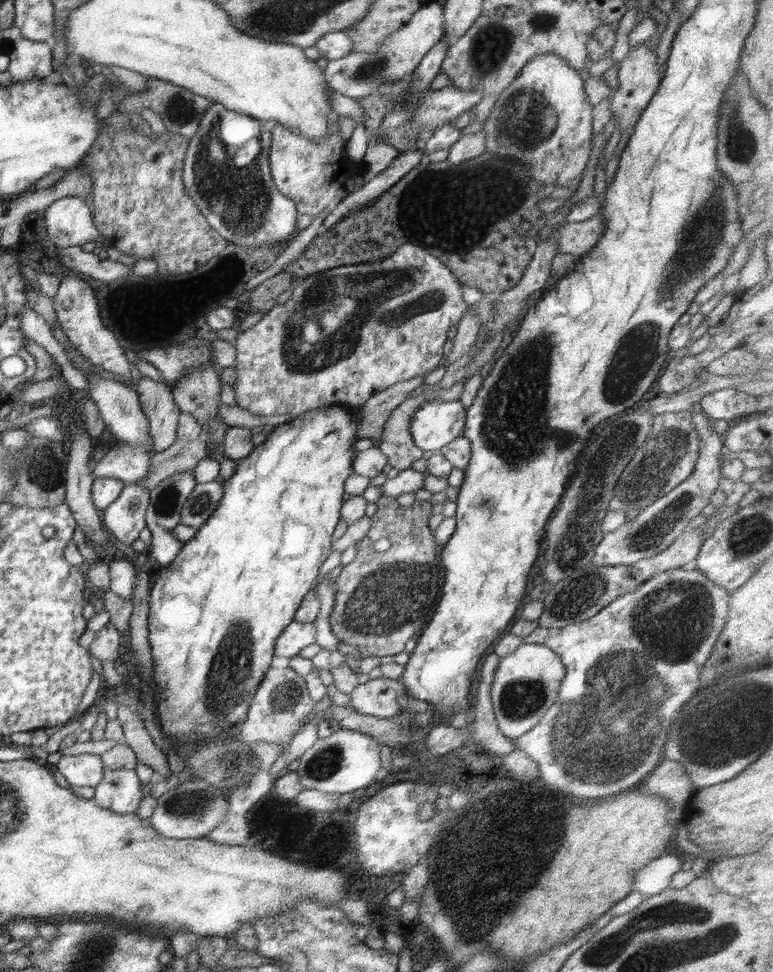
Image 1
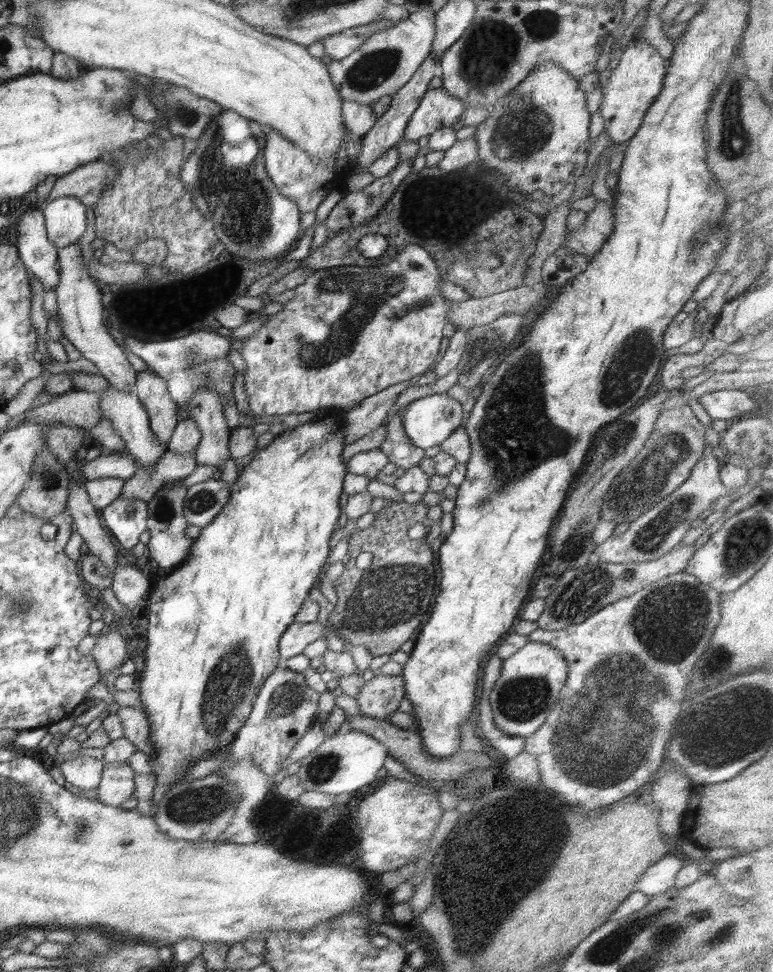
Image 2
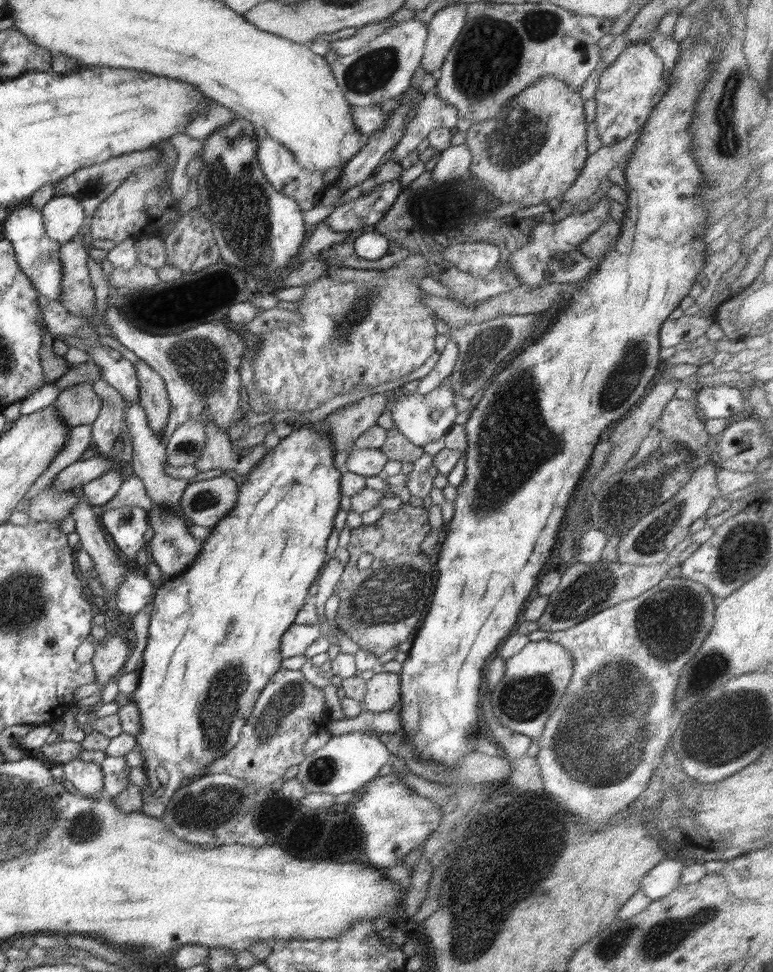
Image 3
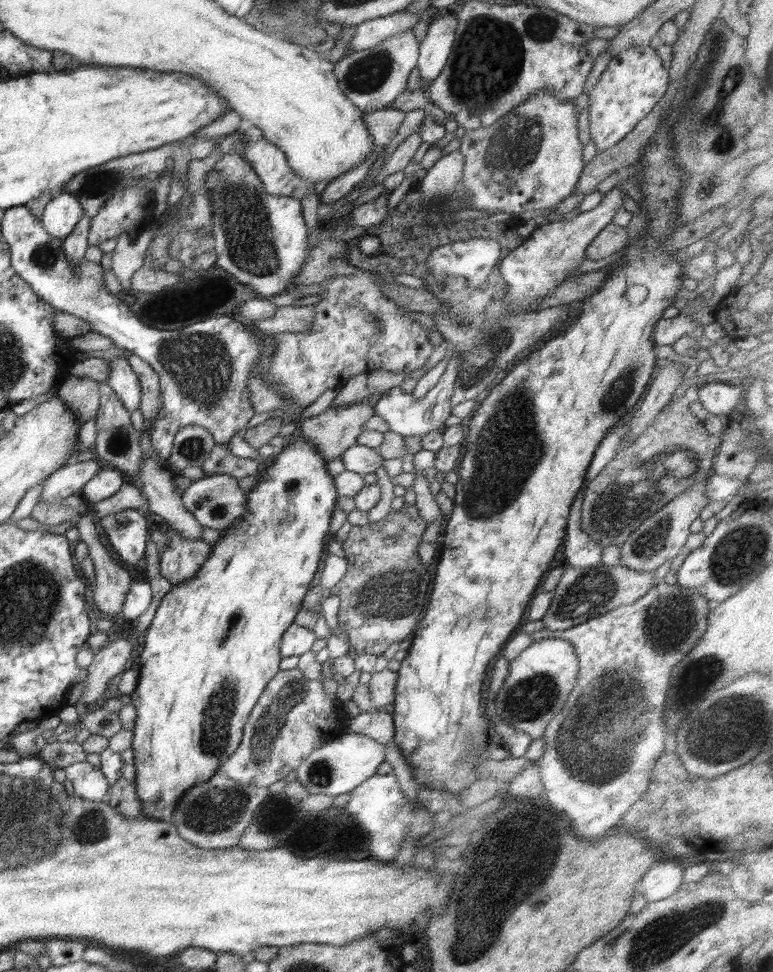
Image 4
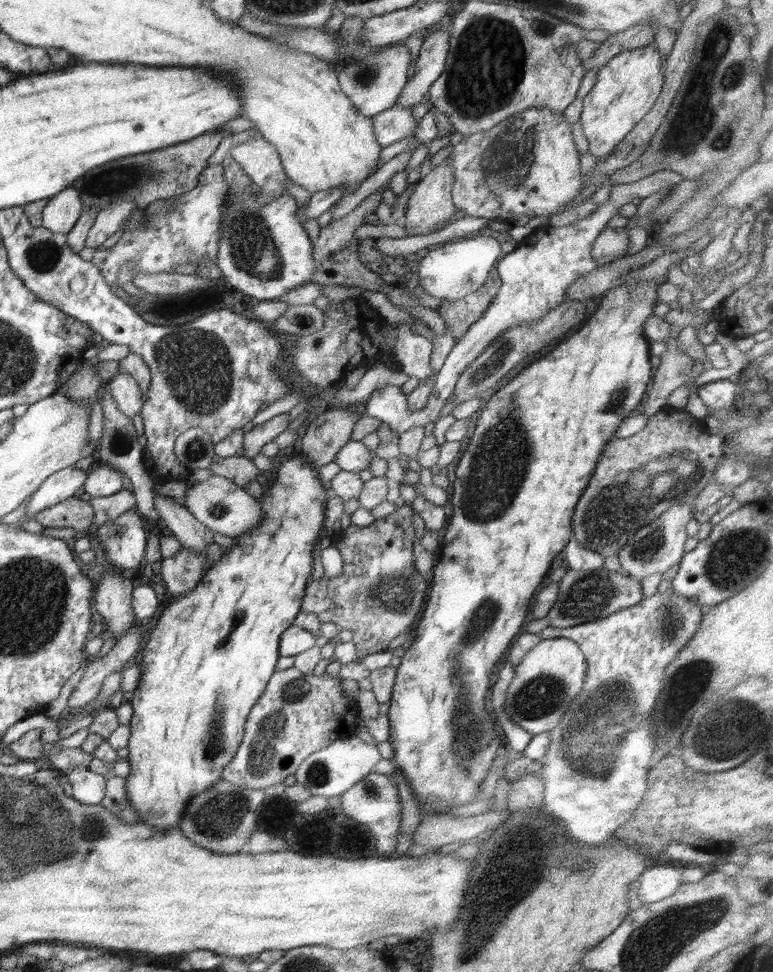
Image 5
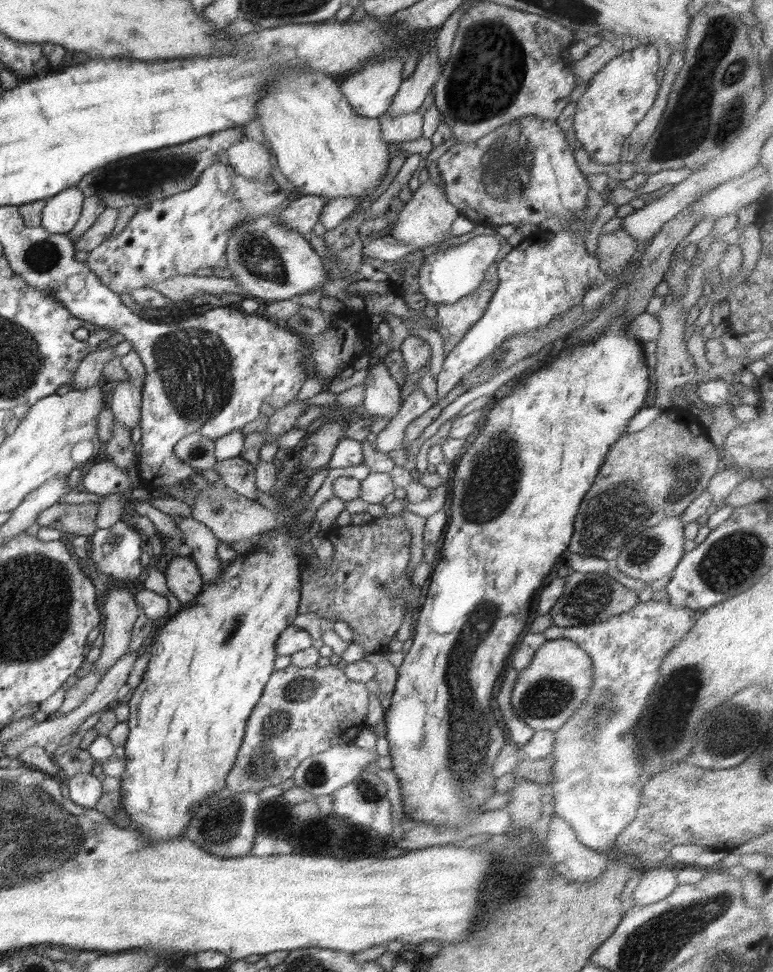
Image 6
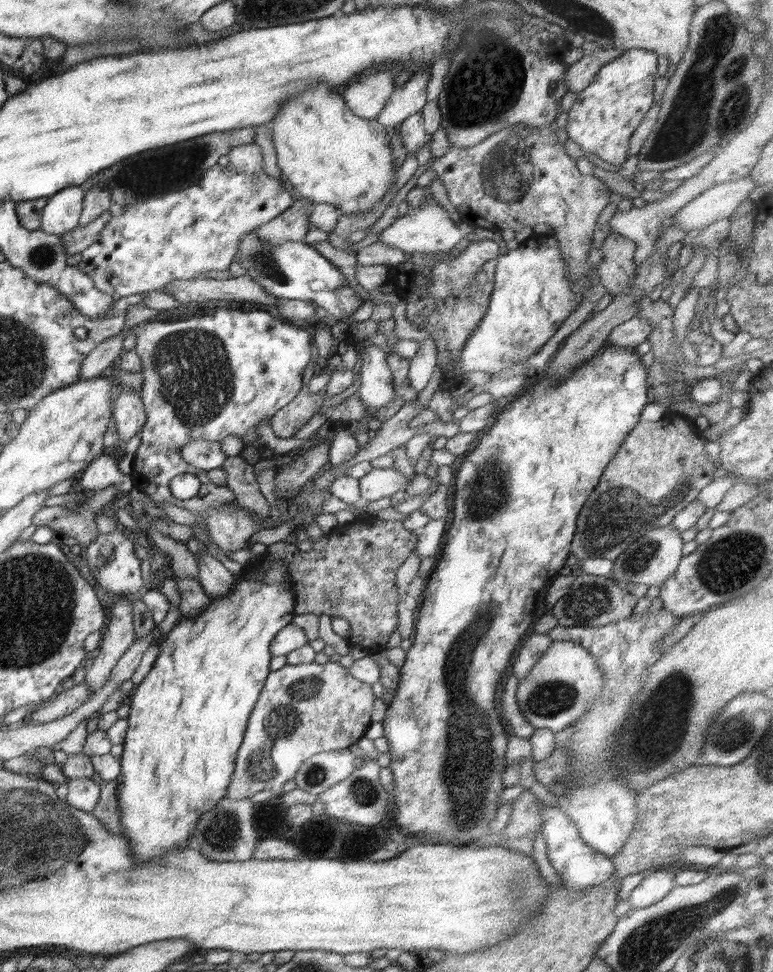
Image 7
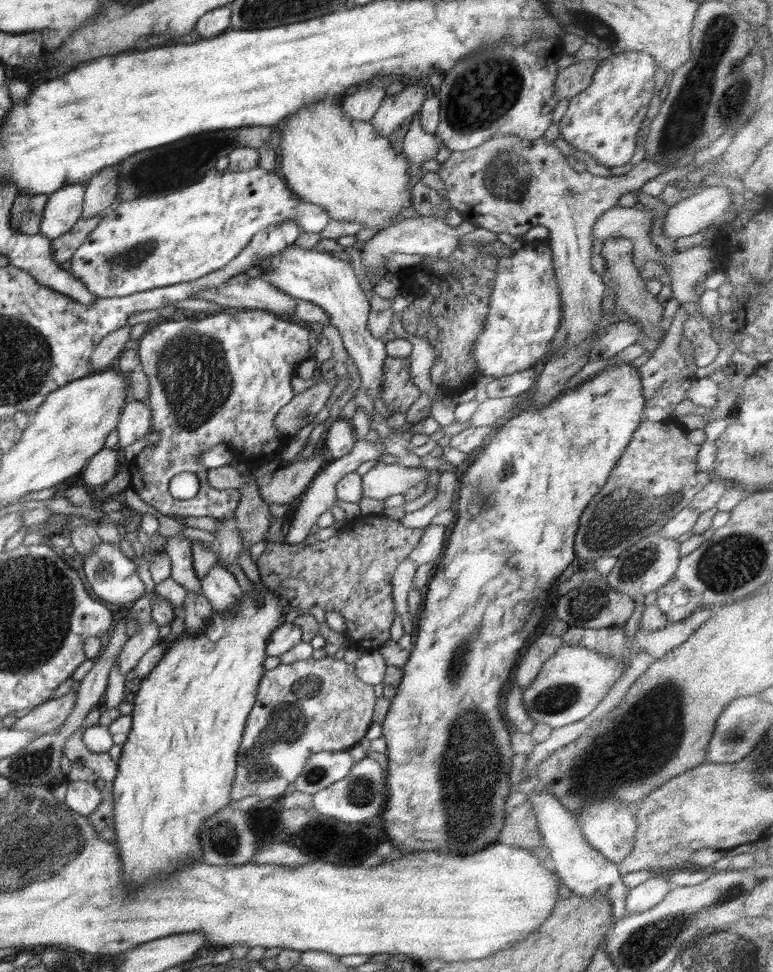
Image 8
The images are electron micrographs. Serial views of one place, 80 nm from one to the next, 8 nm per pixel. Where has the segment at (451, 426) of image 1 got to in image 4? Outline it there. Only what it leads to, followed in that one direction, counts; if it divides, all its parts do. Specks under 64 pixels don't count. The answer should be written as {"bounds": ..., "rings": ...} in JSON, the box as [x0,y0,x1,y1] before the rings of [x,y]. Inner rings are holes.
{"bounds":[373,352,459,438],"rings":[[[454,352],[444,374],[440,377],[436,386],[429,390],[429,394],[424,395],[424,398],[414,398],[410,393],[404,393],[399,386],[391,388],[373,404],[375,415],[388,422],[390,431],[397,432],[404,438],[409,436],[423,437],[431,430],[438,430],[444,424],[444,421],[452,415],[451,398],[458,373],[459,356]]]}

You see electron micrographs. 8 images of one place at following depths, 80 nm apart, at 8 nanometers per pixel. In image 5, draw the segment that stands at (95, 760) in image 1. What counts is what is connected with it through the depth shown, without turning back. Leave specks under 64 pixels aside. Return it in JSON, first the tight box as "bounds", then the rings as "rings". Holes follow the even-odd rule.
{"bounds":[66,766,108,804],"rings":[[[75,766],[66,772],[72,785],[72,798],[82,804],[98,804],[106,793],[108,776],[96,774],[85,766]]]}

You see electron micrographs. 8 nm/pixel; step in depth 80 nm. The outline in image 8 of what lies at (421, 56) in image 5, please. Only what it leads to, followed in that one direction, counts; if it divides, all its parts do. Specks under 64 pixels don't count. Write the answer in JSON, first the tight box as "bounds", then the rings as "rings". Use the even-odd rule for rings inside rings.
{"bounds":[369,83,426,138],"rings":[[[406,83],[406,87],[396,95],[387,95],[382,99],[380,108],[369,120],[375,131],[384,138],[389,137],[408,117],[416,115],[426,96],[425,83]]]}

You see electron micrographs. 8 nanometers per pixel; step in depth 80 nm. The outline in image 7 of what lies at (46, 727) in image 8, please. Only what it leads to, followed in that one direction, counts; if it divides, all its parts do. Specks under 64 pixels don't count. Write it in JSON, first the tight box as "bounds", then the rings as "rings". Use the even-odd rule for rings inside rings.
{"bounds":[22,682,90,725],"rings":[[[82,682],[78,686],[74,686],[70,690],[56,695],[46,702],[47,706],[39,706],[38,710],[30,714],[22,723],[26,725],[38,725],[62,719],[84,705],[84,702],[90,696],[89,692],[86,682]]]}

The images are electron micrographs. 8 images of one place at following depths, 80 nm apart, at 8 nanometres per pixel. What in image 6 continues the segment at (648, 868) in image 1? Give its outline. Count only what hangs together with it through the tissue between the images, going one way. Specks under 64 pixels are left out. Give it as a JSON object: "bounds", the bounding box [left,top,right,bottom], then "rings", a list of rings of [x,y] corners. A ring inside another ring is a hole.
{"bounds":[631,867,679,906],"rings":[[[664,867],[664,870],[642,869],[631,901],[644,906],[666,898],[679,885],[677,871],[670,867]]]}

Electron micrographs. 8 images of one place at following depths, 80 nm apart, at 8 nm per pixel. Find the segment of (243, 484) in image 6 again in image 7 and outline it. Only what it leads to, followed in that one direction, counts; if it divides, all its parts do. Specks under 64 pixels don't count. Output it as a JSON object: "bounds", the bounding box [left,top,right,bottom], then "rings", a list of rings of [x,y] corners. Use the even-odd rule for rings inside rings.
{"bounds":[221,455,272,518],"rings":[[[238,455],[228,457],[221,468],[227,472],[227,486],[224,490],[234,492],[237,505],[247,508],[255,518],[267,518],[272,507],[260,490],[253,464]]]}

